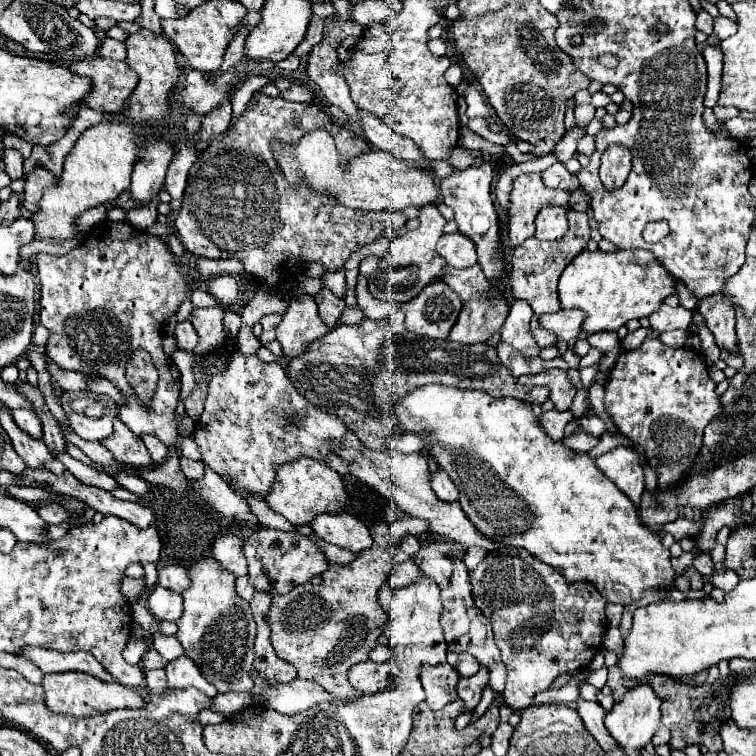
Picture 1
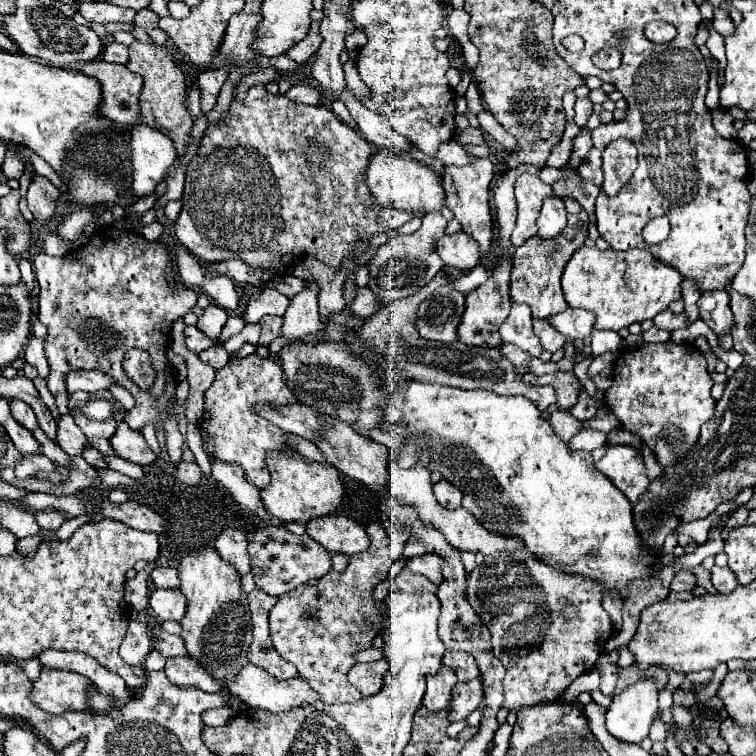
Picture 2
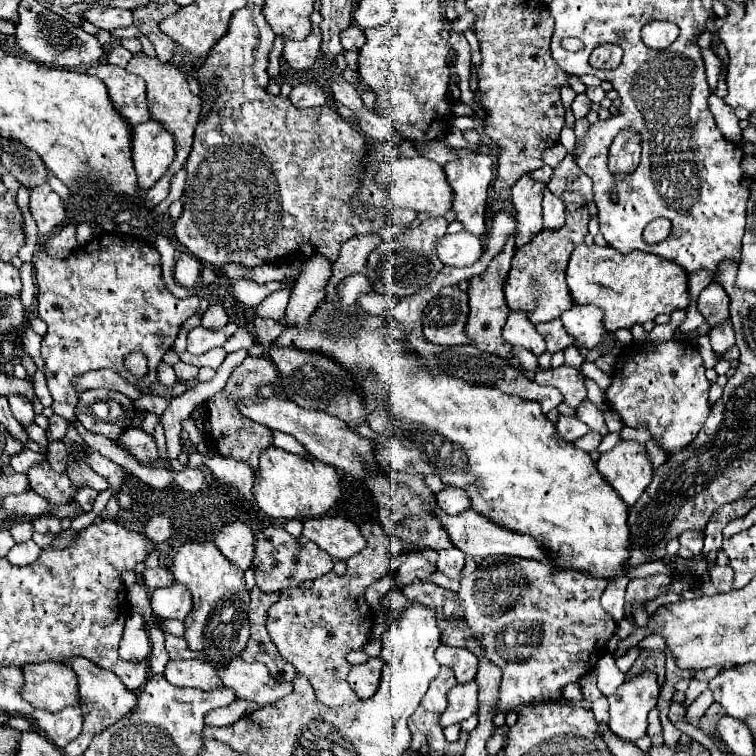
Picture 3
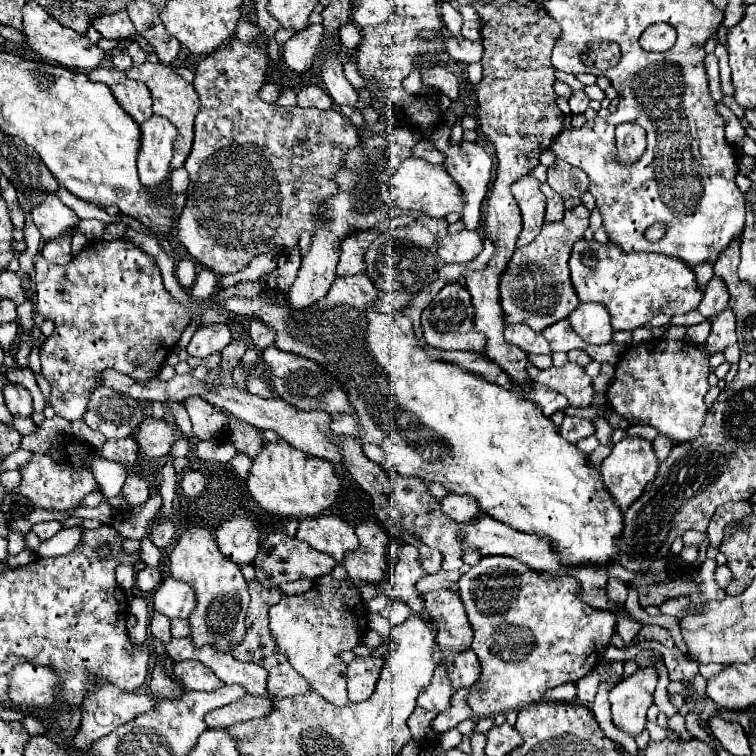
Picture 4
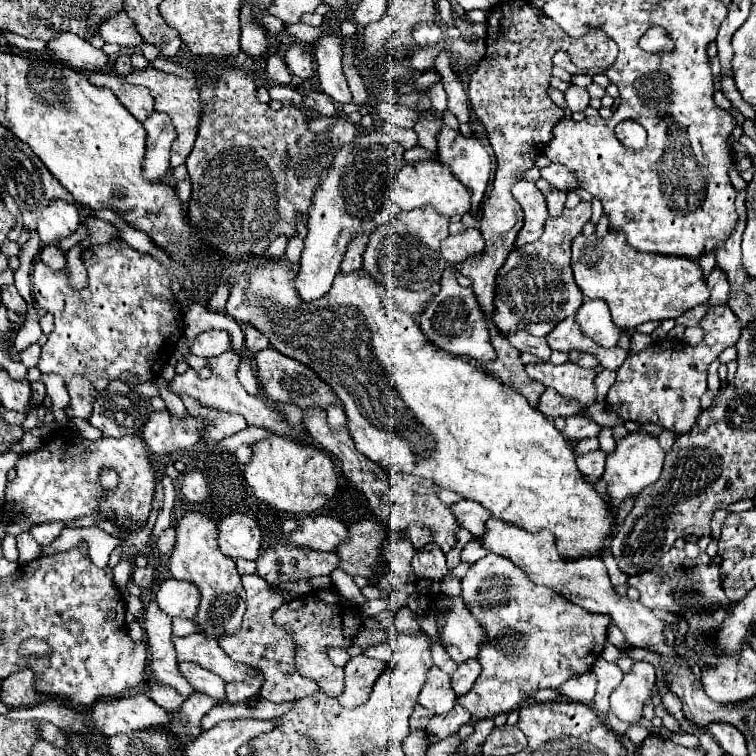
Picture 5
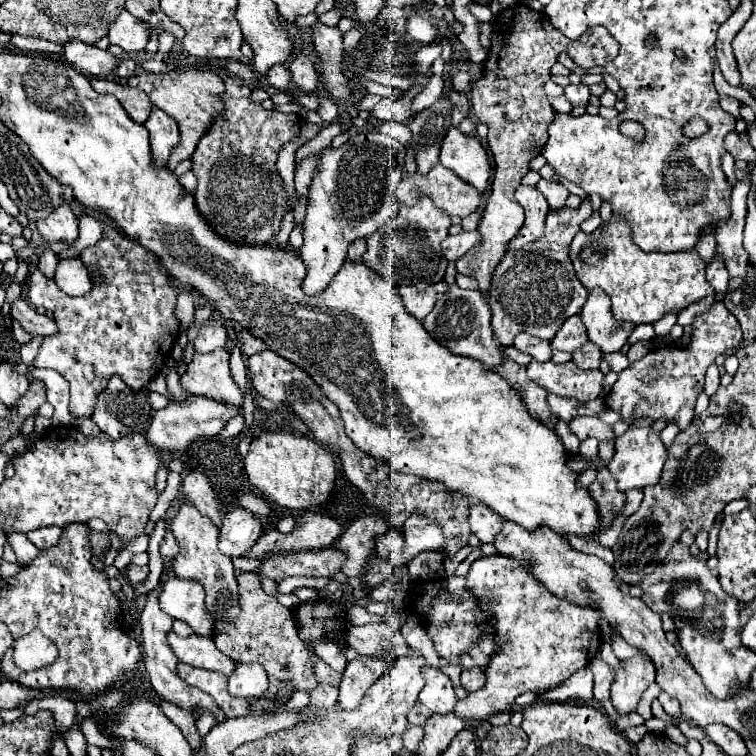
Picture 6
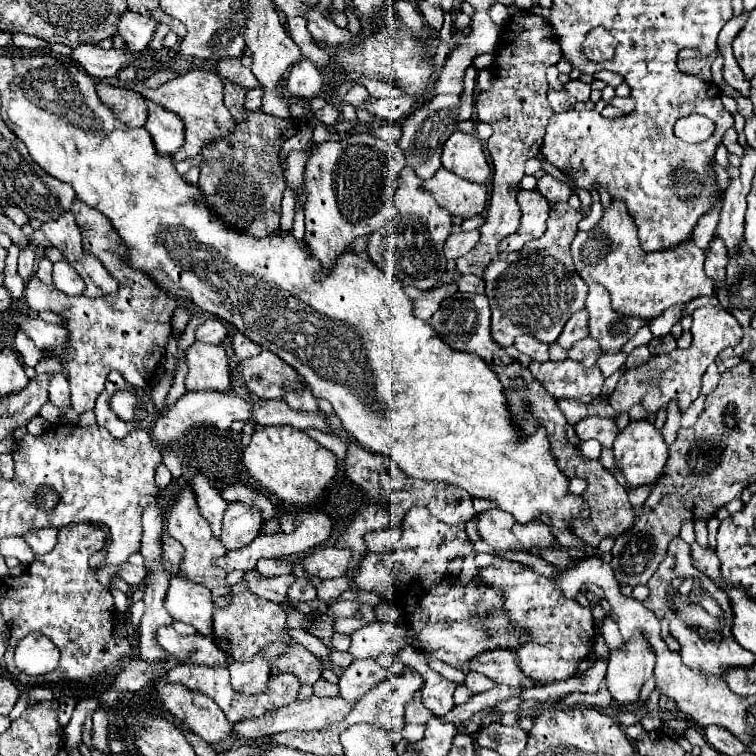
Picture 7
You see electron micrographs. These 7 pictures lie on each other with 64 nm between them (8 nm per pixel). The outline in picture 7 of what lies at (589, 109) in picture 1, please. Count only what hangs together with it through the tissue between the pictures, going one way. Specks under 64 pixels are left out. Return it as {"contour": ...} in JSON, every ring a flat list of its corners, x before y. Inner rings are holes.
{"contour":[[570,80,566,82,566,92,574,96,578,102,586,102,590,98,590,86,580,82,580,80]]}

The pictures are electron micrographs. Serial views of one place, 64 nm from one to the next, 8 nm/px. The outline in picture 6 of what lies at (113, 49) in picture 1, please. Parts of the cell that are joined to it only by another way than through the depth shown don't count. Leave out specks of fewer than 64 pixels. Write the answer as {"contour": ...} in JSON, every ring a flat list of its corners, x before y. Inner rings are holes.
{"contour":[[126,58,126,60,122,60,118,66,116,66,116,74,118,74,118,78,122,78,122,80,126,80,126,78,130,78,132,74,134,74,134,68,136,68,136,64,134,64,134,60,130,60,130,58]]}

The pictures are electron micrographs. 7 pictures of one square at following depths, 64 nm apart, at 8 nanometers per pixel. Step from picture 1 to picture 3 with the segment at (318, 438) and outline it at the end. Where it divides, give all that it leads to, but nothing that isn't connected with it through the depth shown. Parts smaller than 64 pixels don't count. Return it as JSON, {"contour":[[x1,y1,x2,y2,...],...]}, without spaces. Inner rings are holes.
{"contour":[[246,356,246,360,234,368,234,372,230,374,226,386,216,392,212,398,206,400,206,420,210,426,208,436,212,436,212,446,214,450,218,450,224,458,234,458,234,460,242,460,246,462,254,474,258,474,258,458,260,454,272,446,272,430,268,426,262,426,260,422,250,422,250,418,246,418,244,414,240,414,238,410,238,402,242,398,258,398,258,390,262,386,270,386,274,396,280,400,286,400,286,392,282,390,280,382,278,382,278,370,274,366,274,362,270,358,264,356]]}

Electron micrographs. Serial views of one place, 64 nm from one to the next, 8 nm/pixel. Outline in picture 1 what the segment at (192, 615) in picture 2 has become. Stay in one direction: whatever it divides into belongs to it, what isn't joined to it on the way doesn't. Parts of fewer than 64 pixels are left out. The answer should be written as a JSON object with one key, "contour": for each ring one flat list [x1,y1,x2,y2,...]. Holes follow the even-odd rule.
{"contour":[[204,558,190,568,192,586,182,594,184,612,180,616,176,638,186,650,186,656,194,660,202,676,216,686,220,694,226,692,250,692,254,688,254,634,256,622,250,604,234,592,234,576,226,574,212,558]]}

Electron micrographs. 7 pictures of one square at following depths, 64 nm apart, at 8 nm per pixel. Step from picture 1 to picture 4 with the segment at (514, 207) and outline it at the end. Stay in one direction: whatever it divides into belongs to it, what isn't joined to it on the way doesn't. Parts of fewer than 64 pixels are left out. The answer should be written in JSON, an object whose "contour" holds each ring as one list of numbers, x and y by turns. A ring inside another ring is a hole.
{"contour":[[530,174,514,182,512,194,522,212,522,232,518,236,516,246,524,246,530,244,540,234,540,228,544,224,546,196,540,192,540,182]]}

